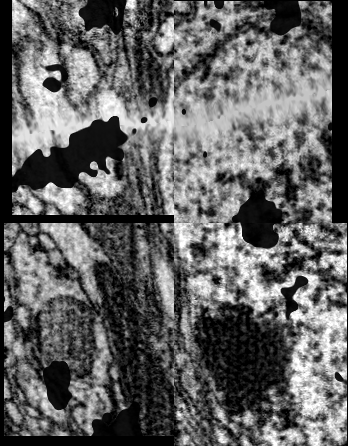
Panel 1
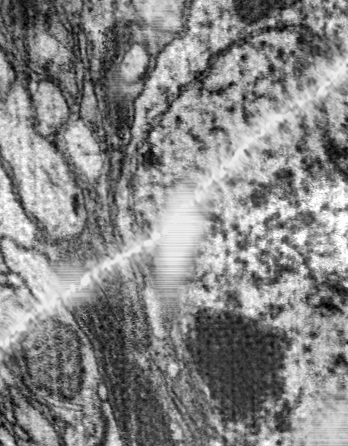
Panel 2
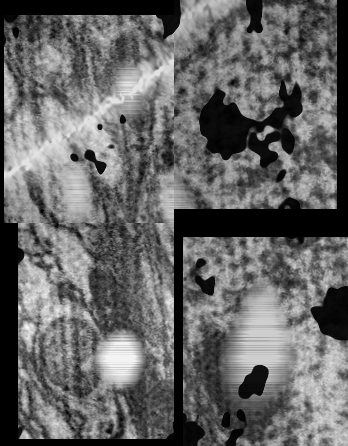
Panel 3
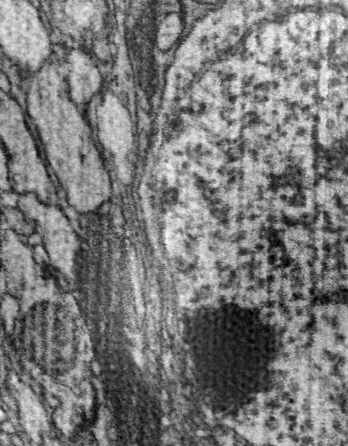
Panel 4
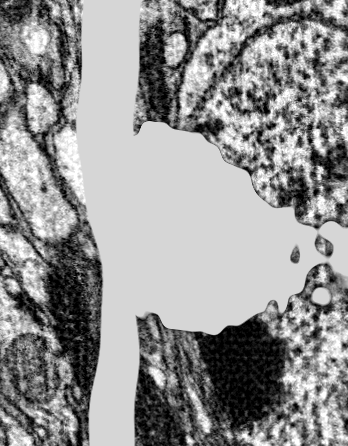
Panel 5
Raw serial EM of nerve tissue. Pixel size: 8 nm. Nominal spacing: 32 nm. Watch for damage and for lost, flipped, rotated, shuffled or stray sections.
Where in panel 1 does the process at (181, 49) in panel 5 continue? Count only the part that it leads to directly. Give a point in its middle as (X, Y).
(172, 32)

